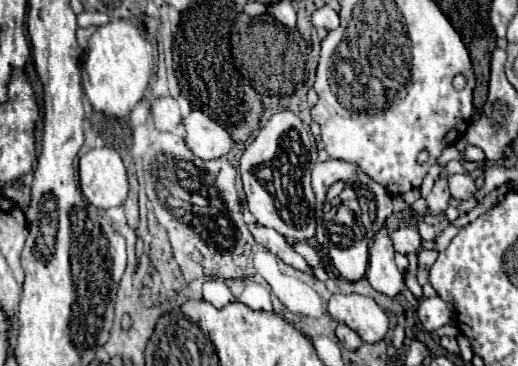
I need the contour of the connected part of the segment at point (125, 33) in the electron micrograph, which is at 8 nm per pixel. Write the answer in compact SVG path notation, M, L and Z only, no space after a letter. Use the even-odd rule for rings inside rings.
M111 20L111 24L99 26L89 38L81 70L86 72L82 85L93 110L105 116L125 118L147 90L153 70L153 46L131 22Z

